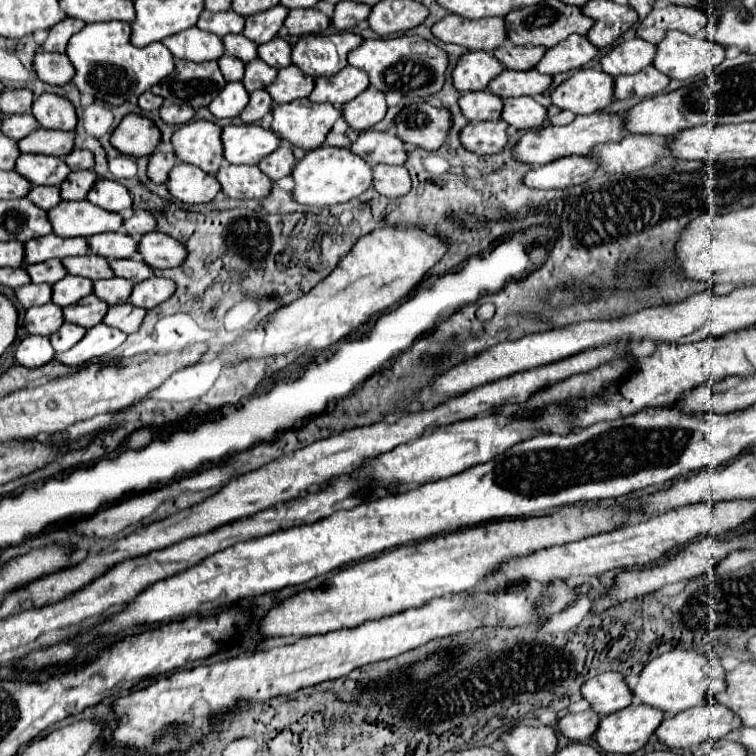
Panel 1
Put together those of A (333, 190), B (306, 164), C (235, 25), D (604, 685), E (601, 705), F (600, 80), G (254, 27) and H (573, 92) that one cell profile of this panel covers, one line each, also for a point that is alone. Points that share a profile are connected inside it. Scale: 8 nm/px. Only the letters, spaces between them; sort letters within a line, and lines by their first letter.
A B
C
D E
F H
G

